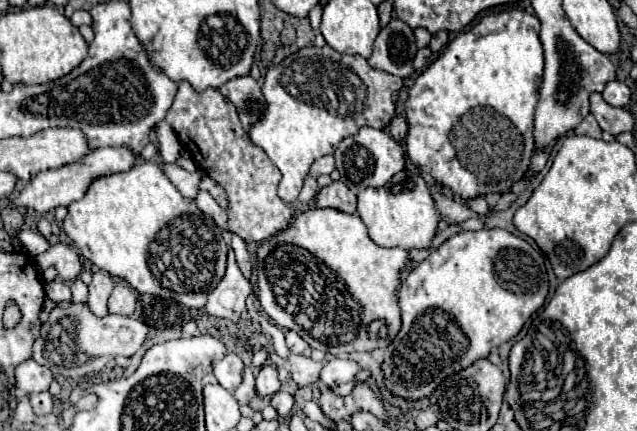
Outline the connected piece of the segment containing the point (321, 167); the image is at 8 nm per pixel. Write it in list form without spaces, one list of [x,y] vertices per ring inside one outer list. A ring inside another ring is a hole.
[[[323,156],[323,158],[319,158],[319,160],[313,162],[309,176],[319,178],[321,174],[331,174],[333,170],[335,170],[335,160],[333,160],[333,156]]]

